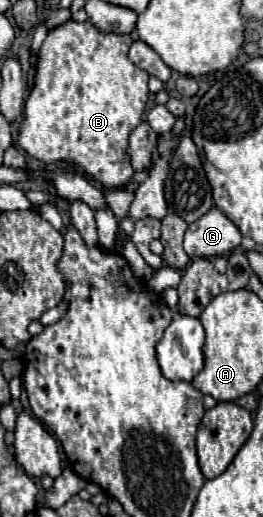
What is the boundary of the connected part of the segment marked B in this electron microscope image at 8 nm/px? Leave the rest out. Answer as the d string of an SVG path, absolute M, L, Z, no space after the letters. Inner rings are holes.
M70 19L54 27L38 51L34 89L24 103L26 117L22 121L18 145L46 165L58 161L78 165L110 191L124 187L134 175L128 155L128 135L142 123L142 113L150 93L148 73L128 59L130 45L130 35L102 35L90 21L76 23Z

